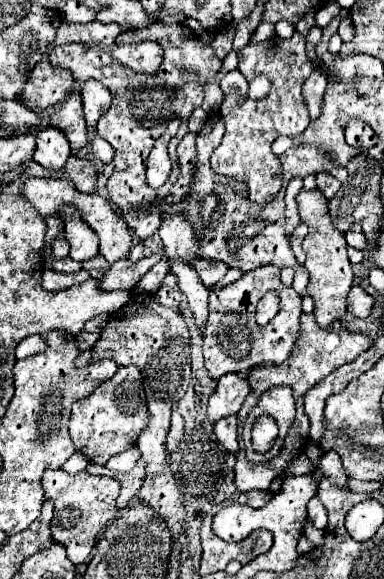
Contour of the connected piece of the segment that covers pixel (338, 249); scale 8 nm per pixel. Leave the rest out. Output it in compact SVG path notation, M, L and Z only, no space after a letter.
M302 190L296 198L298 208L300 208L300 218L308 226L308 236L302 242L302 250L306 252L306 270L310 272L310 284L308 284L308 296L314 298L316 308L316 320L318 326L330 326L334 320L340 320L342 314L346 312L346 294L352 288L352 266L346 254L346 240L344 234L338 232L332 226L332 218L328 218L328 200L320 190Z

